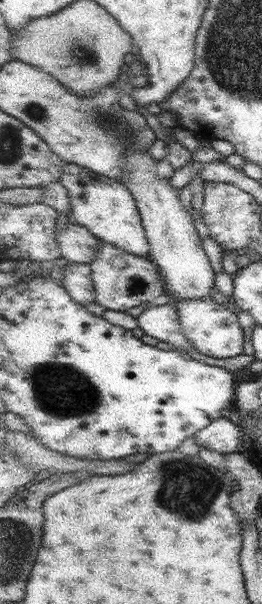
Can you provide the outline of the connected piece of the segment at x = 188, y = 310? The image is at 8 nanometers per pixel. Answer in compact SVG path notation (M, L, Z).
M213 298L206 300L178 300L180 321L190 344L200 353L212 358L232 358L246 352L246 331L238 319L238 308L216 303Z

